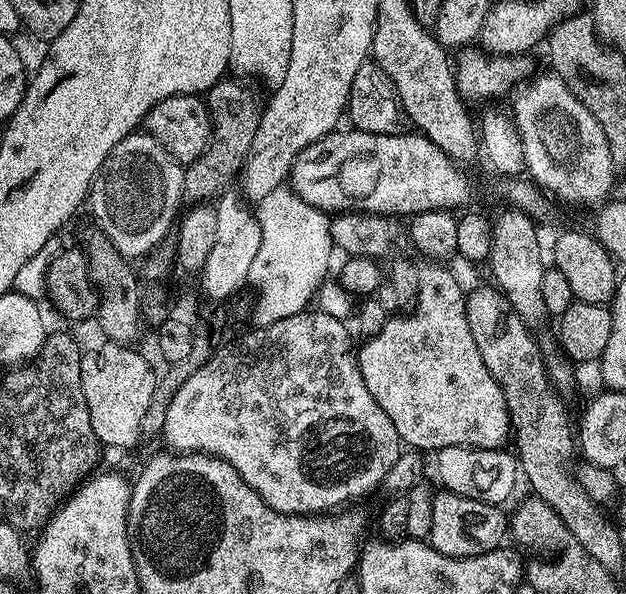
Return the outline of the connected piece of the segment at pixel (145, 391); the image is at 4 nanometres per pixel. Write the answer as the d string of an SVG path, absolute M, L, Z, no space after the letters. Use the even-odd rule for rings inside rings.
M101 341L101 346L83 351L82 396L86 396L86 408L90 408L90 424L101 447L117 446L124 450L141 439L140 424L146 413L157 383L152 382L152 370L148 362L131 345L122 342Z

